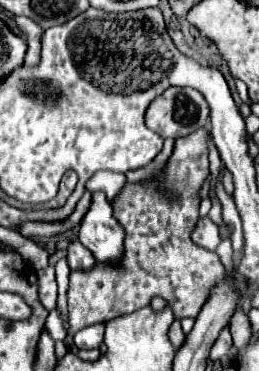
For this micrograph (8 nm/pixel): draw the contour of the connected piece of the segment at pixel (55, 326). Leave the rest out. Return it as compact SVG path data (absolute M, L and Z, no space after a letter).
M53 310L49 316L47 316L47 322L45 322L45 330L49 332L49 336L53 340L65 340L65 330L63 330L63 324L61 324L61 318L59 318L59 312Z

